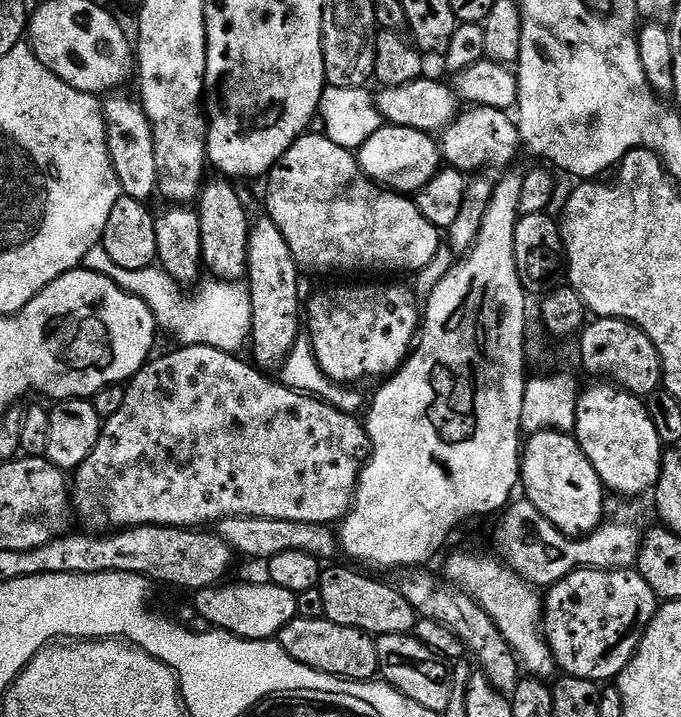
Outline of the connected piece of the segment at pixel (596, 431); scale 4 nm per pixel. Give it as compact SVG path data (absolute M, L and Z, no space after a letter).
M611 383L598 384L597 388L588 388L575 397L576 441L599 474L605 489L612 491L613 488L628 496L636 496L647 488L648 491L655 489L656 479L660 476L662 447L660 432L651 414L644 409L645 401Z

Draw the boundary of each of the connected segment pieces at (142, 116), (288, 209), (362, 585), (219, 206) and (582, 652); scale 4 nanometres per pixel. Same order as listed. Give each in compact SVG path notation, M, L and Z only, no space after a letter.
M112 96L109 100L103 101L104 105L104 121L108 129L106 130L106 142L108 143L108 149L110 150L110 158L112 159L112 165L116 171L116 177L120 183L120 191L123 195L132 196L135 200L147 201L148 196L156 196L158 192L158 181L156 179L156 159L154 158L154 138L152 137L152 121L149 120L148 115L144 113L144 105L140 103L139 99L133 98L132 100L128 96Z
M301 134L297 136L292 145L281 154L280 159L276 161L272 171L267 173L268 180L268 208L267 215L272 217L272 221L282 230L282 238L290 246L292 256L301 269L313 268L316 272L420 272L423 268L428 268L432 264L432 259L440 252L441 229L438 229L430 223L424 215L420 213L420 207L416 205L415 199L399 192L391 191L374 180L368 179L360 171L360 161L349 149L338 146L331 138L323 134L317 136L308 136Z
M328 567L321 571L318 587L322 594L324 619L338 626L350 626L359 632L368 633L373 638L390 634L402 636L415 629L418 613L400 593L399 587L392 585L391 588L380 580L371 580L352 568Z
M216 178L220 180L216 180L211 184L211 182L205 183L203 187L201 187L198 193L198 211L200 213L200 229L202 230L202 264L205 269L209 268L211 275L216 278L240 278L245 275L246 269L248 267L248 230L250 227L250 215L248 216L248 212L244 209L244 204L240 201L240 196L235 192L234 189L231 188L229 181L224 178Z
M577 568L547 589L542 600L542 631L561 673L597 682L612 682L632 661L636 647L656 616L658 601L654 590L636 570Z

